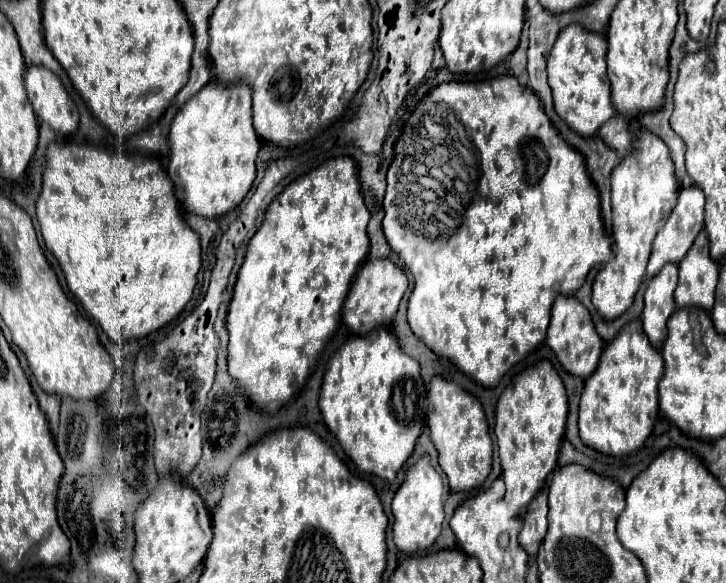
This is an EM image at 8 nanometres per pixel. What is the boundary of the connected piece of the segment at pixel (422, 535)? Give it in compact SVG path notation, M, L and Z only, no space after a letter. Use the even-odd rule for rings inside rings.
M424 454L414 466L408 468L406 480L392 498L392 514L394 514L392 536L400 552L410 554L424 550L438 538L444 522L444 488L442 488L442 478L436 474L434 466L430 464L428 454Z

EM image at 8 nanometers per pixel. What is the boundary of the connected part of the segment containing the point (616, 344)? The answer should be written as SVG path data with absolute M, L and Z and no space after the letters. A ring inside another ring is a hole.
M640 320L628 322L616 338L604 348L598 368L586 380L580 396L580 438L596 452L610 456L626 456L636 452L652 434L658 418L658 380L664 362L660 352L650 346Z

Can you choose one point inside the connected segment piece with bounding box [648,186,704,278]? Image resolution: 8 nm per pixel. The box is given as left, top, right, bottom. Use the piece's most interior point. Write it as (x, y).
(672, 242)

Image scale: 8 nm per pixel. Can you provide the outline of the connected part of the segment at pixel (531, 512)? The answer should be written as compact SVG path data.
M542 488L530 502L528 512L524 514L524 528L520 532L520 546L528 550L528 554L536 554L540 542L544 540L544 534L548 530L548 502L546 502L546 488Z

